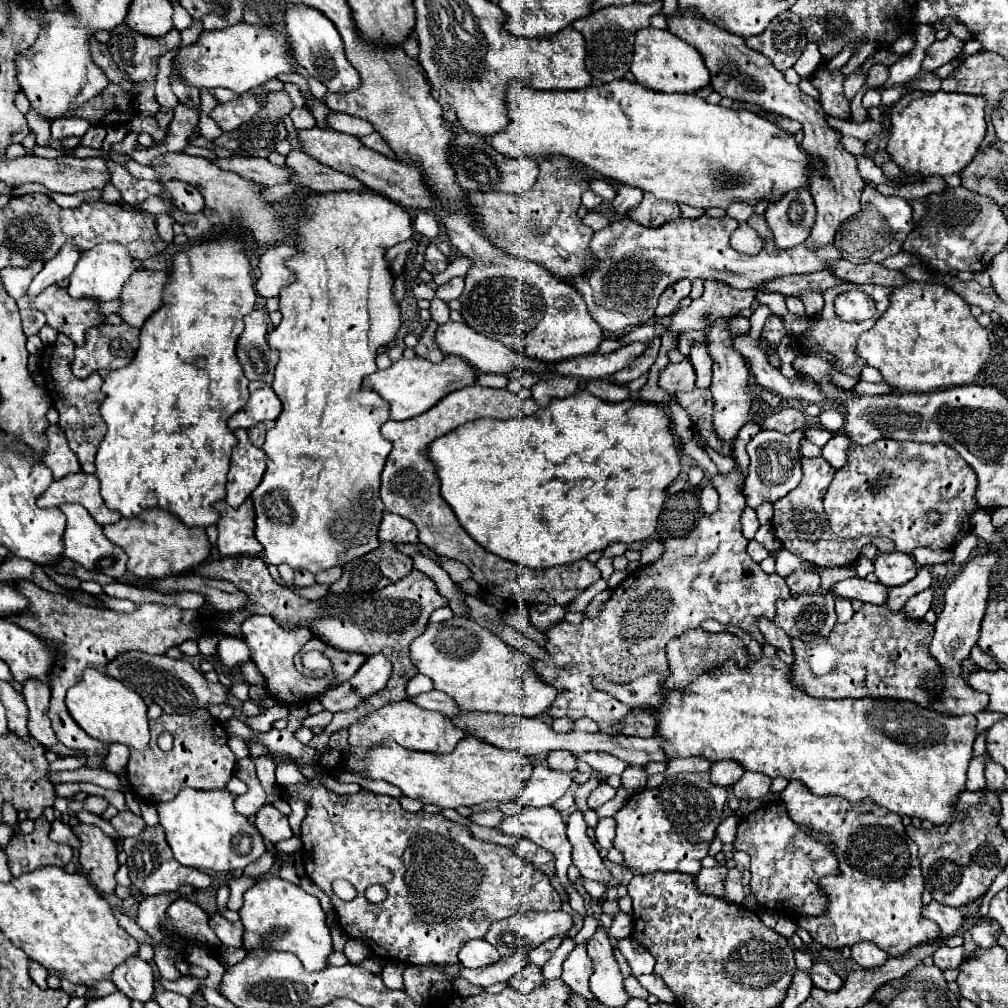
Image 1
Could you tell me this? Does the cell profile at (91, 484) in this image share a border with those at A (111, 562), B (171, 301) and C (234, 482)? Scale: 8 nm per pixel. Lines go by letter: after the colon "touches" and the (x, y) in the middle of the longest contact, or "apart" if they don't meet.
A: touches (86, 509)
B: touches (103, 499)
C: apart

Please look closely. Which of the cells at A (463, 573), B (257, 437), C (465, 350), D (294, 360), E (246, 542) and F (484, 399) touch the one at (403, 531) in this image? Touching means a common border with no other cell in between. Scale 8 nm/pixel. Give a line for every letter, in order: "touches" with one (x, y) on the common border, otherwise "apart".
A: apart
B: apart
C: apart
D: touches (379, 527)
E: apart
F: touches (408, 519)

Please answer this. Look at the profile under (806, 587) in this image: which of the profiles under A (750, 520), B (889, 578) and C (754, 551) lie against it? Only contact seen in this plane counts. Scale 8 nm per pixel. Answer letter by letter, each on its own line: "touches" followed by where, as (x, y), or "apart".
A: apart
B: apart
C: apart

